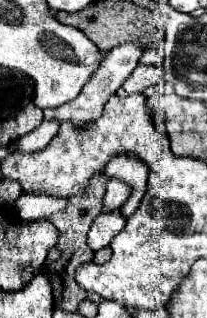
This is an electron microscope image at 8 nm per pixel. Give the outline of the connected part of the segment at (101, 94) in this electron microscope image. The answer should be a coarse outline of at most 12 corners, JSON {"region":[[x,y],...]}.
{"region":[[122,44],[106,54],[82,92],[46,120],[82,126],[134,72],[140,44]]}

